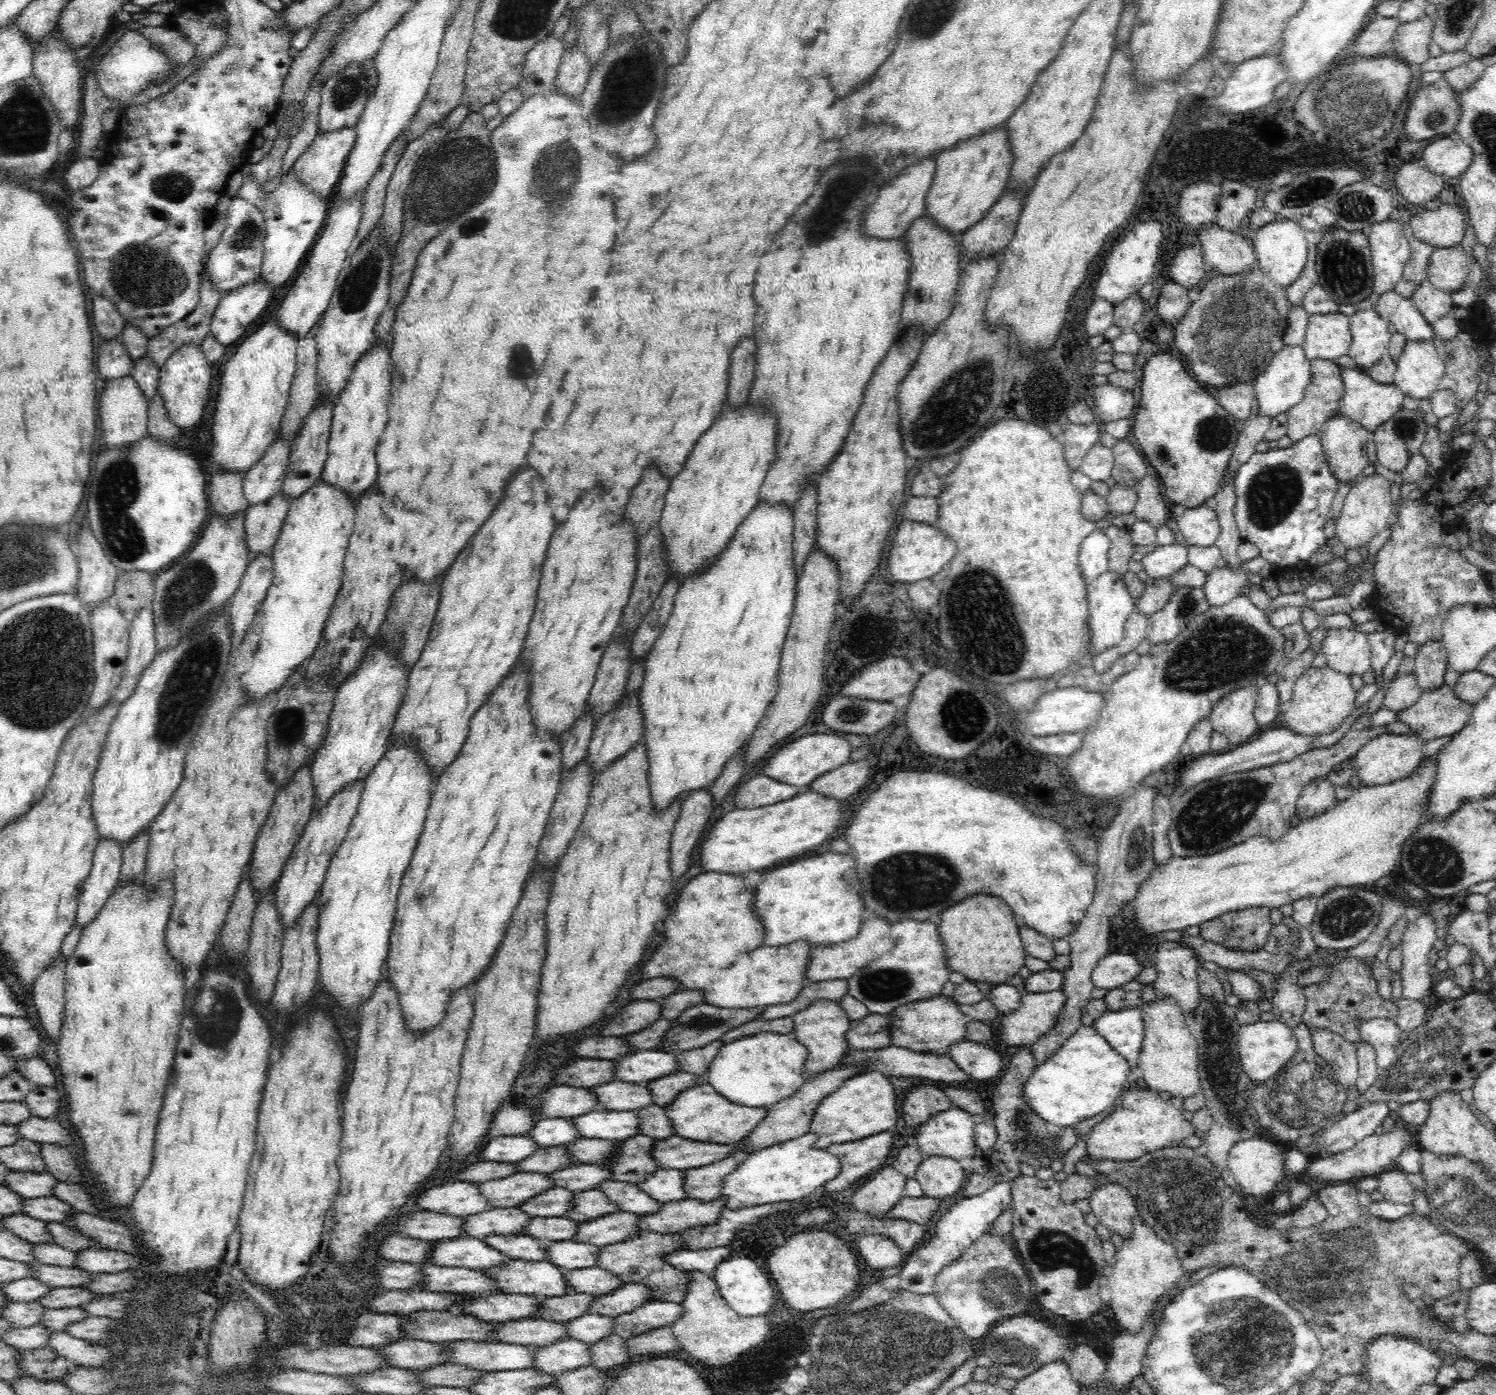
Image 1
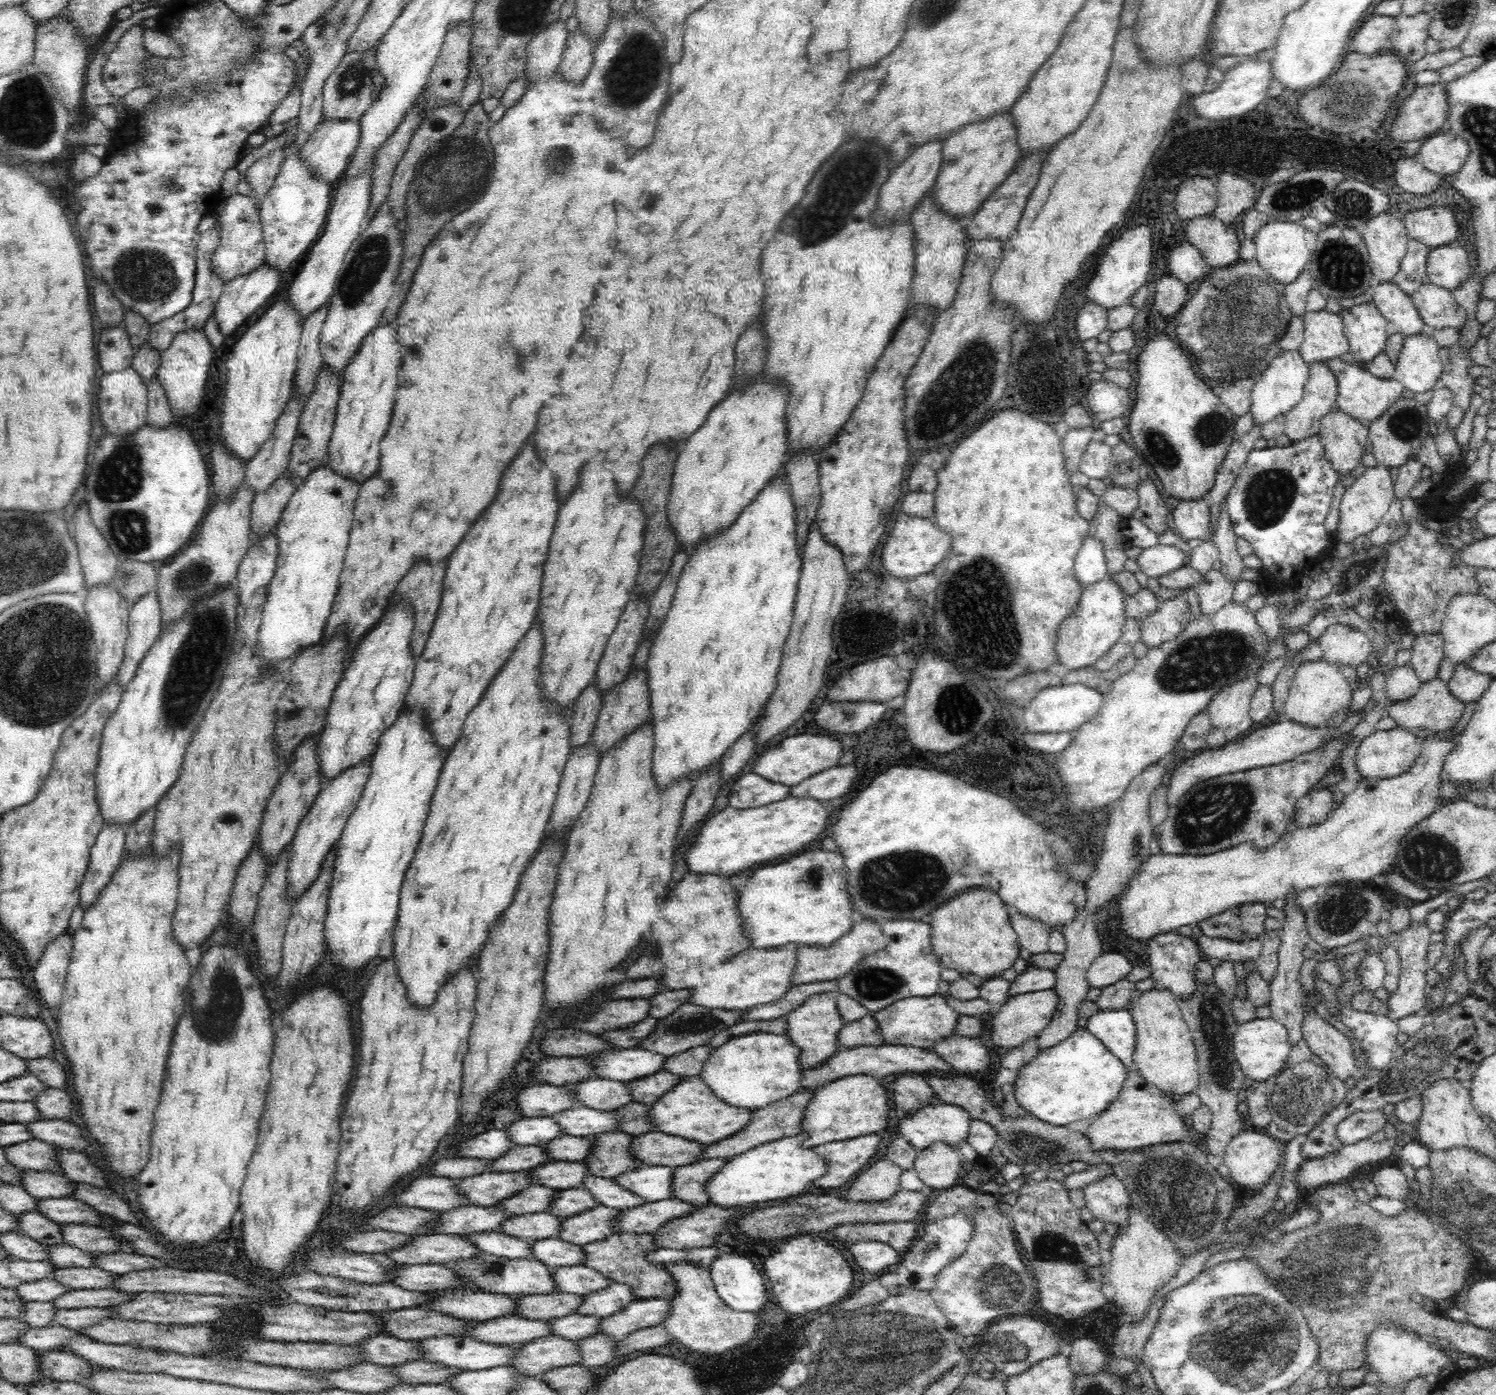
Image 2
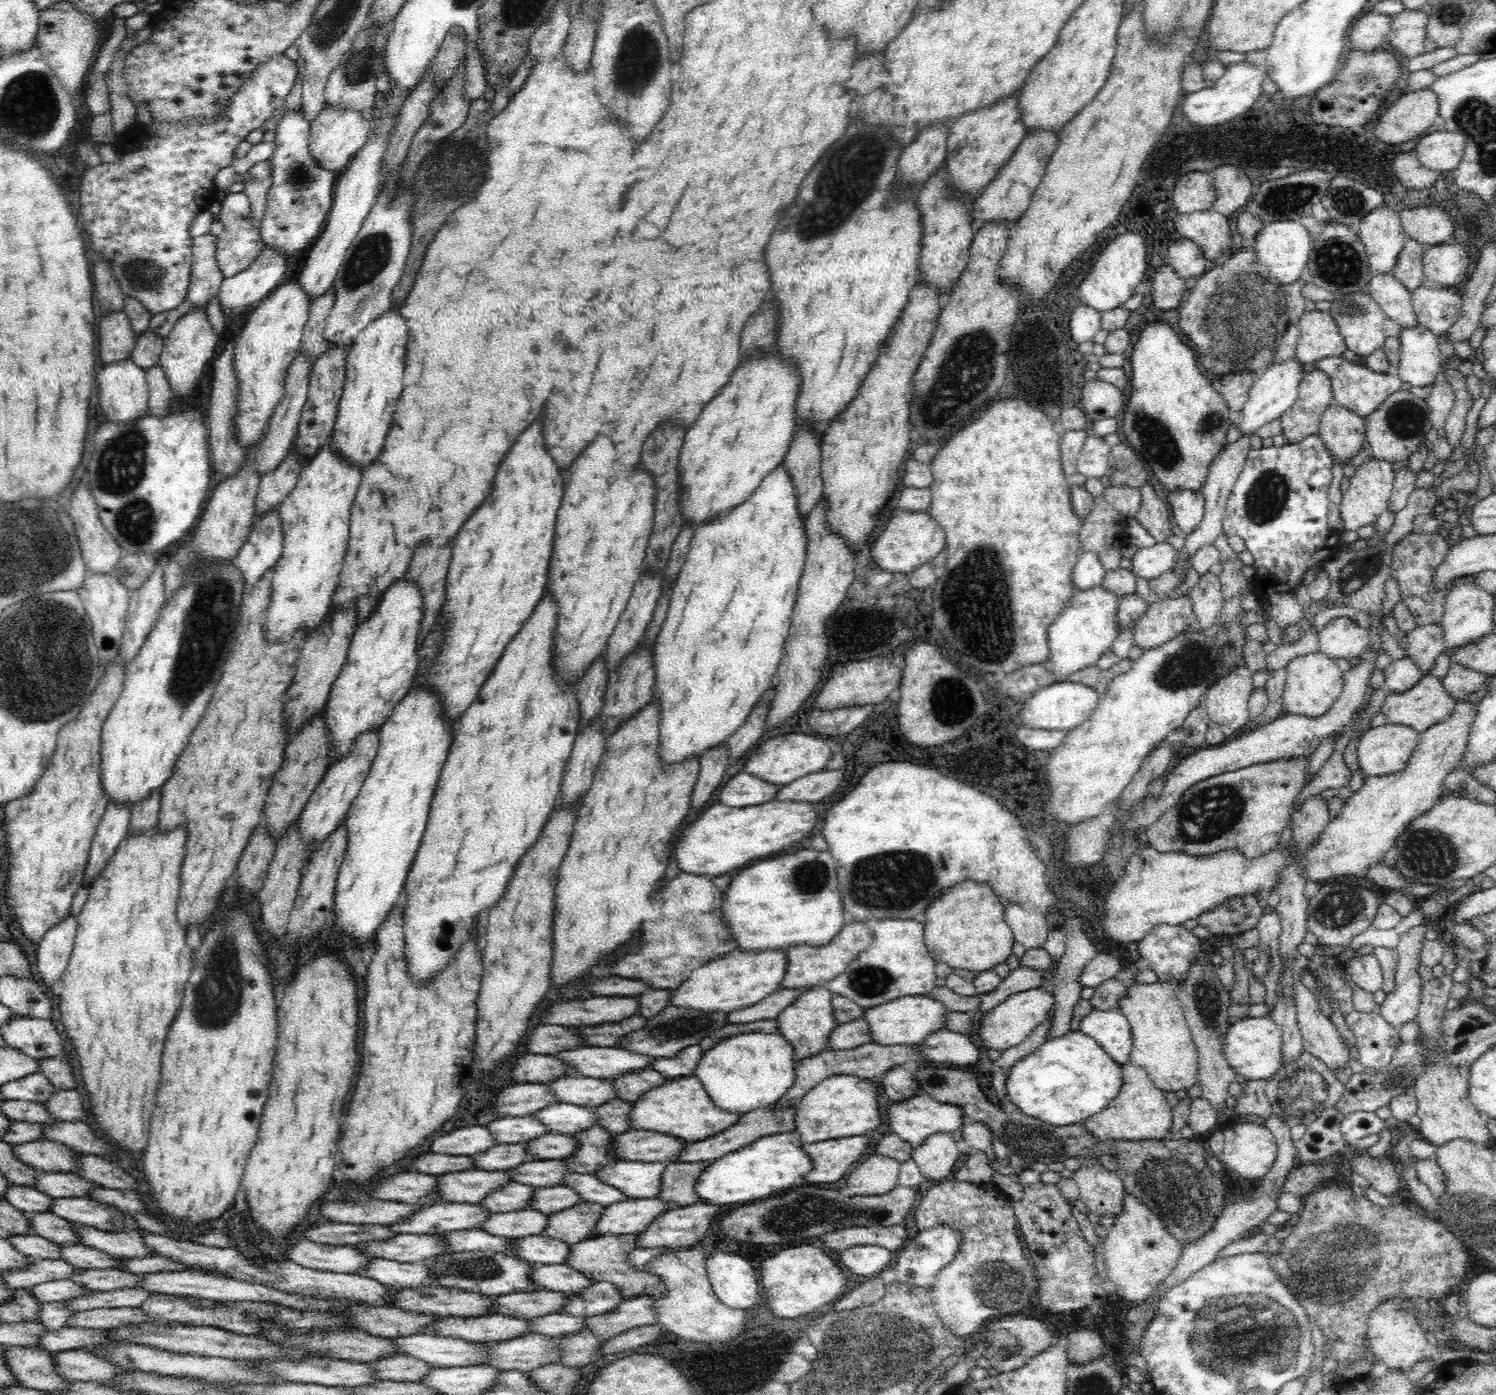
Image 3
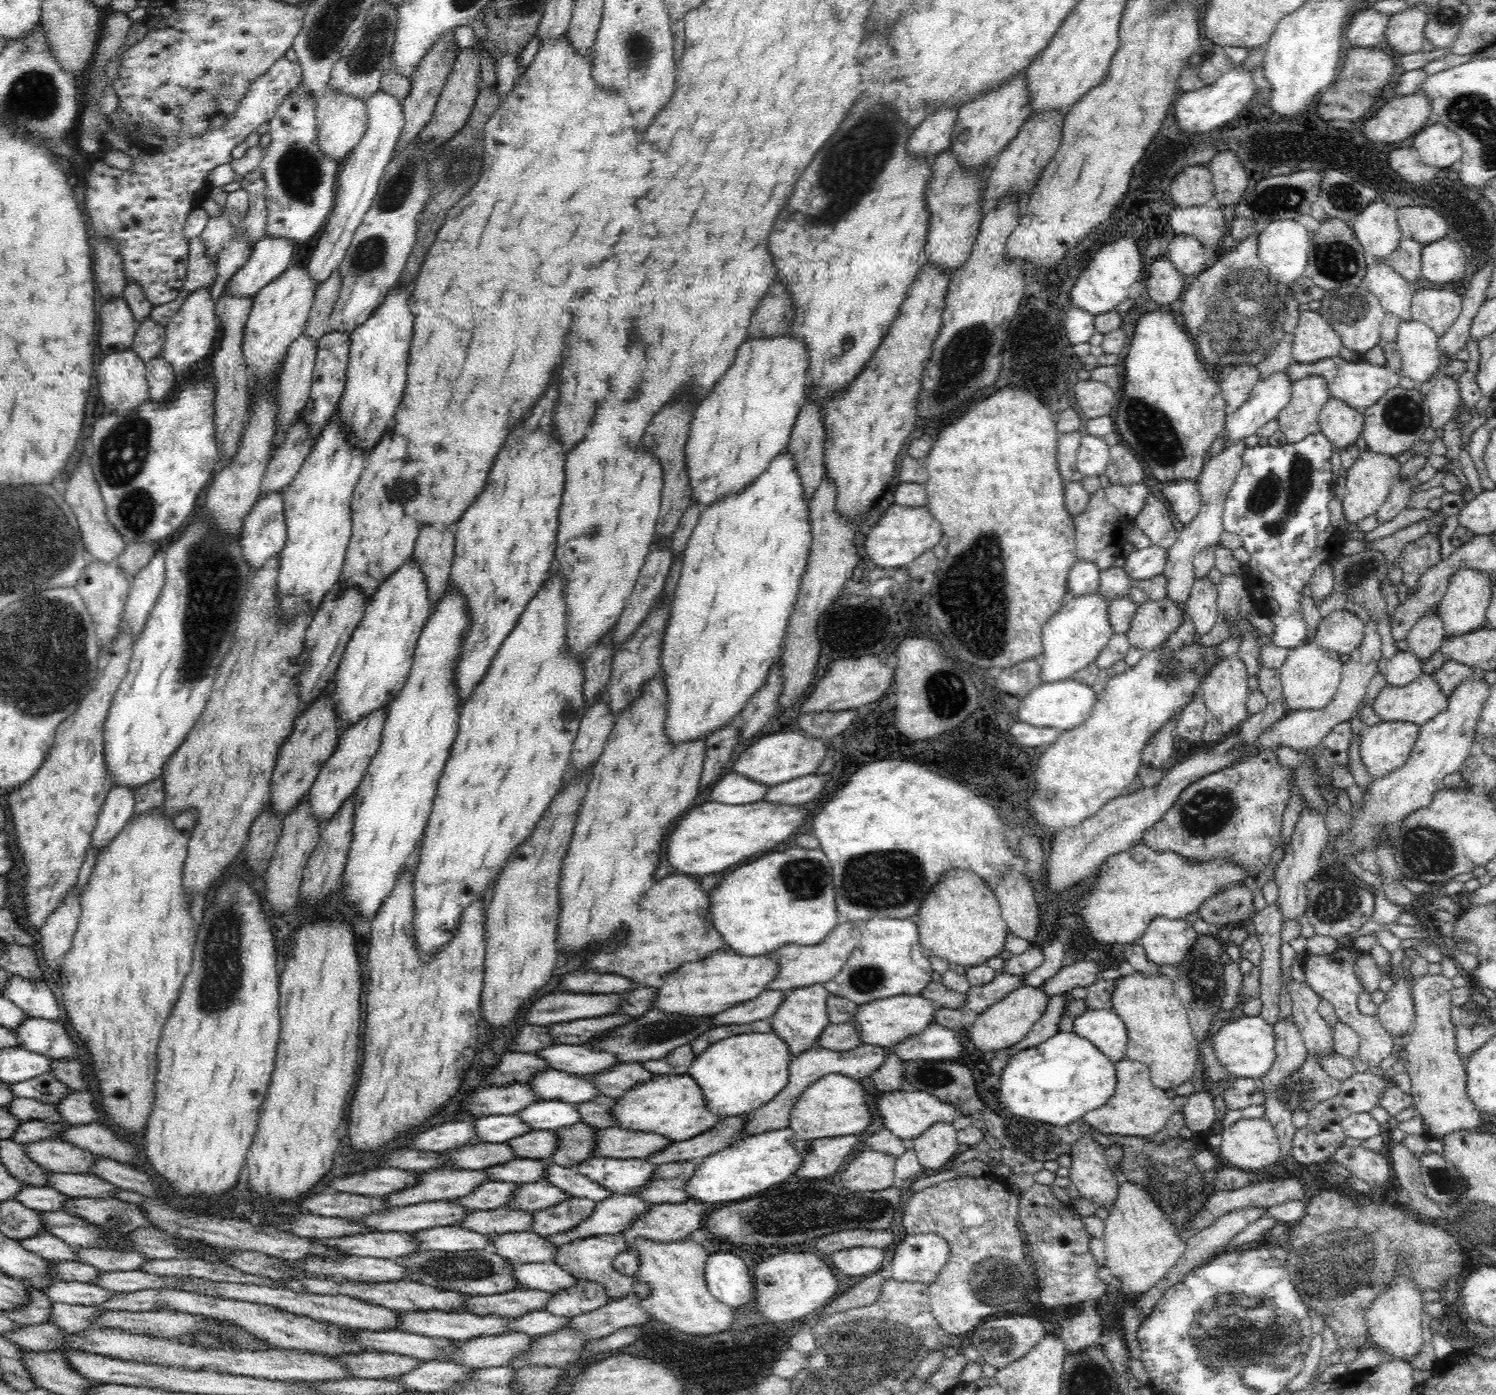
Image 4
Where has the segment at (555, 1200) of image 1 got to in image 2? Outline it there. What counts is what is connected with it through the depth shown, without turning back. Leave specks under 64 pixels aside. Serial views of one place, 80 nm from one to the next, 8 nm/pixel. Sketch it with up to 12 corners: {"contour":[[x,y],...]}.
{"contour":[[532,1185],[495,1204],[508,1214],[547,1212],[557,1190]]}

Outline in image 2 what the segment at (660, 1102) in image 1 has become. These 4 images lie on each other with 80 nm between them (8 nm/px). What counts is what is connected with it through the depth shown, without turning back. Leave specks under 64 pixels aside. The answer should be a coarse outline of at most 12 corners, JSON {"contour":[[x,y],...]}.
{"contour":[[664,1070],[625,1082],[632,1101],[652,1106],[688,1076]]}

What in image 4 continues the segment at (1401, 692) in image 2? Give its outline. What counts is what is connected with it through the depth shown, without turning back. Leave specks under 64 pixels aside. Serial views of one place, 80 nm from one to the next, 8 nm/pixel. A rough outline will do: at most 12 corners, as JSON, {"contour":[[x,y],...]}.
{"contour":[[1409,648],[1388,659],[1384,676],[1392,686],[1406,686],[1422,673]]}

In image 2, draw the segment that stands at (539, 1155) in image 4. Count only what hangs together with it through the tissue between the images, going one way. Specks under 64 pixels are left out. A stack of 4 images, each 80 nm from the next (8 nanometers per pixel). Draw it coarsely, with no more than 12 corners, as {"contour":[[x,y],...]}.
{"contour":[[566,1133],[541,1144],[551,1158],[583,1162],[591,1137]]}

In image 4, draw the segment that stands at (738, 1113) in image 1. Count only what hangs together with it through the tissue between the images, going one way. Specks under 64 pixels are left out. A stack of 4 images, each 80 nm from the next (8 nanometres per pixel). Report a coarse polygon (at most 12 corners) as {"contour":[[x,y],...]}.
{"contour":[[688,1074],[614,1099],[621,1129],[680,1142],[724,1119]]}

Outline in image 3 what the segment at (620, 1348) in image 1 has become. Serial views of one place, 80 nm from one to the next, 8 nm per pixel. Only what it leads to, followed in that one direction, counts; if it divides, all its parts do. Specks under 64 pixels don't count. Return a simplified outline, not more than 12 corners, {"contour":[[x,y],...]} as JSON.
{"contour":[[590,1330],[558,1337],[556,1364],[578,1369],[599,1361]]}

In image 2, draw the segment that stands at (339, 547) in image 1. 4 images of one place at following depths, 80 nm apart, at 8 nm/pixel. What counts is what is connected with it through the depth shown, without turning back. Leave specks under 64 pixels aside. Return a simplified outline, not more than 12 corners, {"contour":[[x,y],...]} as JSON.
{"contour":[[326,460],[276,526],[264,666],[322,640],[358,490]]}

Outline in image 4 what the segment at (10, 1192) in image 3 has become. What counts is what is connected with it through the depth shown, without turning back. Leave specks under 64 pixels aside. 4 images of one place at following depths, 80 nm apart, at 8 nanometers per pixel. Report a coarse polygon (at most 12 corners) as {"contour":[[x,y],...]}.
{"contour":[[25,1185],[14,1199],[32,1210],[62,1211],[74,1200],[48,1185]]}

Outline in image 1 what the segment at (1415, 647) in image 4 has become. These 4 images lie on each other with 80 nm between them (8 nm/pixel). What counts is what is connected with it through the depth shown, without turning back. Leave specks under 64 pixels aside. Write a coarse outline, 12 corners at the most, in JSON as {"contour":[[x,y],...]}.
{"contour":[[1443,641],[1418,645],[1413,674],[1420,690],[1444,683]]}

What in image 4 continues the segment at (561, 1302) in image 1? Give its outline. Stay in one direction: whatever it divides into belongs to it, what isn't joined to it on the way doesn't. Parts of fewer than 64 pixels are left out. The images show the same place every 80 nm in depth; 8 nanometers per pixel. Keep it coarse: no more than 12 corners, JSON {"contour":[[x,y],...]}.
{"contour":[[514,1289],[466,1296],[466,1311],[520,1318],[547,1310],[554,1294]]}

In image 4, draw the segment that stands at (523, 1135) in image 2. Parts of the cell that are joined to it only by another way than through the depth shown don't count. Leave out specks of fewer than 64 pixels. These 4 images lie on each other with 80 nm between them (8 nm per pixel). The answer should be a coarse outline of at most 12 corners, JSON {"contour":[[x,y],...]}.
{"contour":[[514,1115],[481,1116],[476,1138],[502,1144],[530,1128]]}

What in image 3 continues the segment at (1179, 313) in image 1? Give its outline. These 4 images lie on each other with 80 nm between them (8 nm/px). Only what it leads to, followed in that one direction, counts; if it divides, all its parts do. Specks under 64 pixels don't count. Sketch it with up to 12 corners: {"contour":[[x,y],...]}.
{"contour":[[1167,262],[1148,280],[1148,298],[1176,312],[1190,283]]}

